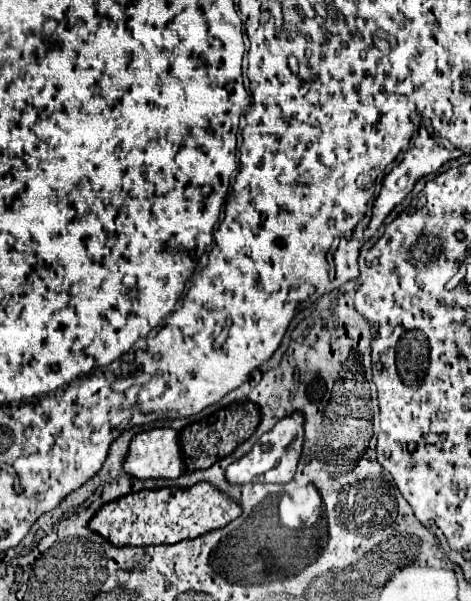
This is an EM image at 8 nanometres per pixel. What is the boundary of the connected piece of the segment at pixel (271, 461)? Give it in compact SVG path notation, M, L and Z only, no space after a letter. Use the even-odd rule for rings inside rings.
M294 411L292 415L280 419L268 433L264 433L250 453L236 459L226 469L226 477L230 483L288 483L296 473L296 465L302 455L302 443L304 443L304 415L302 411ZM264 443L270 443L272 447L262 449Z

